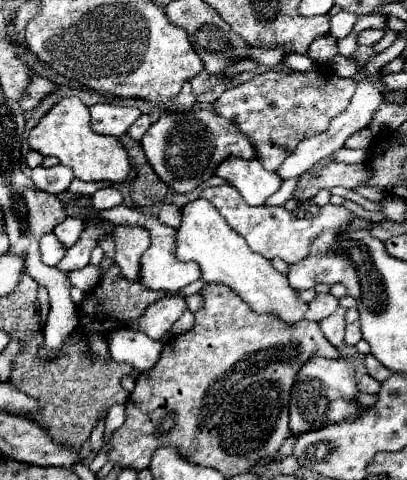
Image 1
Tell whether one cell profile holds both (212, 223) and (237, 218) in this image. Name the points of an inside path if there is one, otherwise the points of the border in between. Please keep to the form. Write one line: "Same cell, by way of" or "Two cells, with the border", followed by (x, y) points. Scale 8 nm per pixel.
Two cells, with the border (200, 198), (209, 201), (218, 209), (220, 215), (228, 222), (228, 225), (246, 240), (248, 247), (251, 247), (262, 257), (271, 260)

